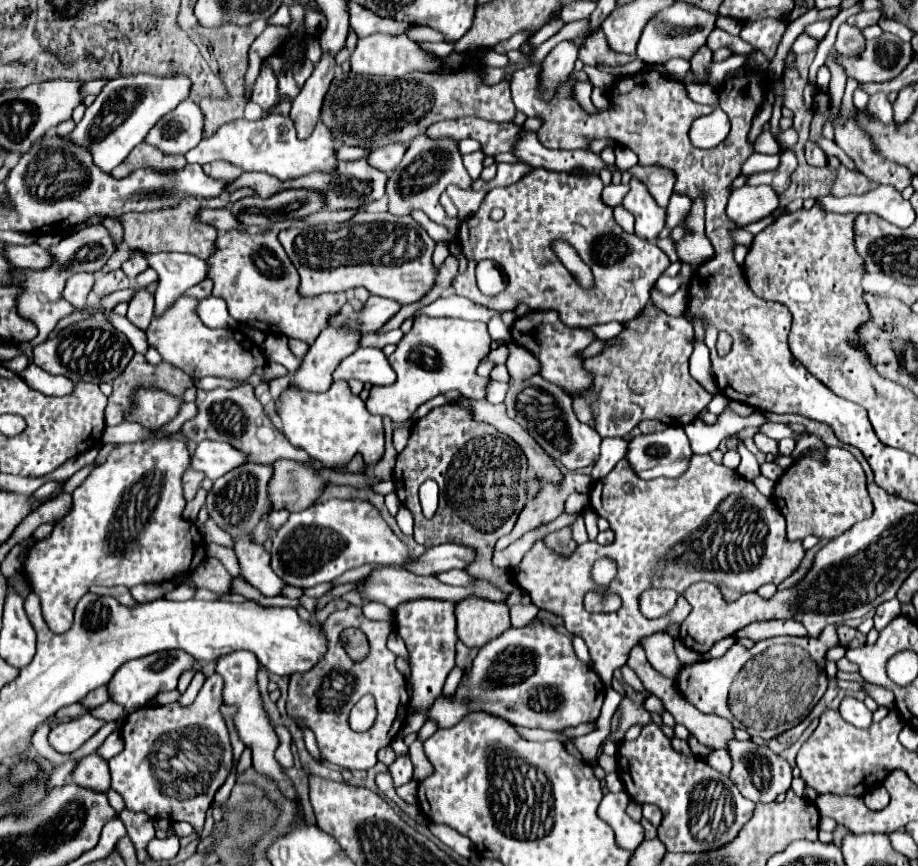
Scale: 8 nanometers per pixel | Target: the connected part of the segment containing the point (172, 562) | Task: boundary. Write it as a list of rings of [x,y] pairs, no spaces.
[[[135,388],[131,394],[131,408],[123,414],[125,422],[137,422],[149,430],[149,436],[133,444],[117,444],[105,464],[91,470],[87,480],[73,492],[71,512],[55,522],[53,534],[45,540],[33,542],[25,560],[25,572],[29,576],[33,592],[39,594],[43,606],[43,618],[51,632],[63,634],[73,624],[73,612],[79,598],[95,586],[127,586],[149,582],[171,580],[177,572],[193,572],[207,556],[205,540],[199,534],[197,526],[189,520],[183,520],[181,512],[185,508],[181,476],[191,464],[191,454],[183,440],[173,440],[171,436],[159,436],[161,428],[169,424],[183,404],[183,398],[171,396],[165,390],[157,388]]]

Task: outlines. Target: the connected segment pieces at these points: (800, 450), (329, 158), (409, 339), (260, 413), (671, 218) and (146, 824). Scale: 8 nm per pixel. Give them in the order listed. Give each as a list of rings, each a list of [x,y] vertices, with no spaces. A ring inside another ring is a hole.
[[[803,432],[803,434],[797,438],[797,442],[795,442],[795,450],[793,450],[791,458],[793,458],[793,460],[799,460],[799,458],[809,456],[809,454],[811,454],[811,452],[815,452],[815,450],[825,452],[825,450],[827,450],[827,446],[823,444],[823,440],[821,440],[819,436],[809,434],[809,432]]]
[[[271,114],[263,120],[257,122],[247,122],[245,118],[233,120],[225,126],[221,126],[213,136],[207,136],[201,140],[197,148],[185,154],[189,164],[207,164],[215,160],[225,160],[233,166],[239,166],[245,172],[265,172],[271,174],[279,180],[291,180],[305,176],[307,172],[315,170],[327,170],[335,168],[337,158],[335,158],[335,140],[327,126],[323,122],[317,124],[315,132],[307,140],[299,140],[295,134],[293,120],[283,114]]]
[[[419,314],[413,318],[413,328],[401,338],[397,350],[391,354],[391,366],[397,372],[397,382],[383,388],[373,386],[365,406],[371,414],[389,416],[399,424],[409,420],[421,404],[449,390],[459,390],[467,398],[483,400],[491,378],[481,378],[477,374],[477,366],[489,350],[491,336],[487,332],[487,324]]]
[[[245,384],[241,388],[215,388],[215,390],[199,390],[197,392],[197,408],[199,414],[191,422],[185,422],[183,434],[189,440],[201,442],[201,440],[221,440],[229,442],[241,452],[247,452],[251,456],[251,462],[261,462],[261,464],[273,464],[275,460],[289,458],[289,460],[307,460],[307,452],[303,448],[291,446],[291,442],[275,428],[273,436],[273,424],[267,418],[261,402],[257,402],[253,394],[253,386]]]
[[[673,194],[671,200],[669,200],[667,220],[665,220],[665,228],[669,228],[669,230],[679,226],[687,218],[687,214],[691,210],[691,200],[687,196],[685,198],[681,198],[681,196],[685,196],[685,194]]]
[[[127,808],[119,814],[119,818],[125,824],[127,834],[131,836],[135,848],[137,850],[145,850],[145,846],[149,844],[149,840],[155,838],[153,820],[145,812],[131,812]]]

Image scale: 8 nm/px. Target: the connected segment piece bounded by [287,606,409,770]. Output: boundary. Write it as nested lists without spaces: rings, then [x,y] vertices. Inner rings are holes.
[[[349,606],[345,610],[333,612],[327,622],[321,626],[323,636],[327,640],[325,656],[305,674],[293,674],[289,682],[289,698],[287,698],[287,714],[293,718],[297,728],[311,728],[317,744],[321,748],[323,760],[349,768],[349,770],[367,770],[377,762],[377,752],[399,734],[403,720],[407,716],[407,680],[395,668],[395,654],[387,650],[385,642],[391,634],[393,626],[383,622],[373,622],[363,616],[359,606]],[[345,628],[361,628],[369,640],[369,654],[361,662],[353,662],[339,642],[339,634]],[[373,694],[377,700],[379,716],[375,726],[369,732],[351,732],[349,728],[349,710],[359,702],[361,696]]]

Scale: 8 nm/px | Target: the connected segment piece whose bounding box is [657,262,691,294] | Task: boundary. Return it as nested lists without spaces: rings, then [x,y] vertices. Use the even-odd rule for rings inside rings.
[[[683,262],[683,264],[681,264],[681,272],[679,272],[677,276],[673,276],[673,278],[661,276],[661,278],[657,280],[657,288],[659,288],[661,292],[665,292],[665,294],[673,294],[673,292],[679,290],[687,280],[691,280],[691,266]]]

